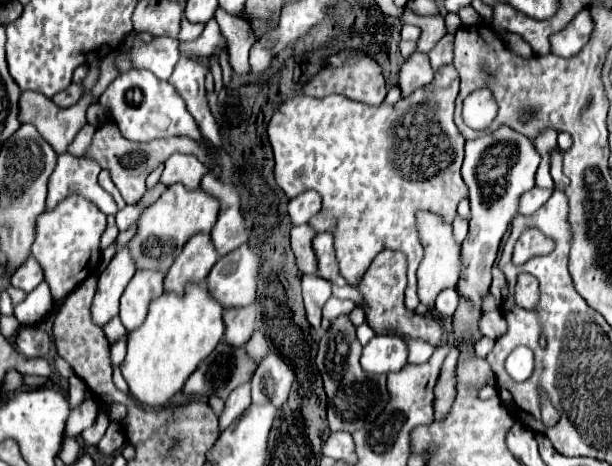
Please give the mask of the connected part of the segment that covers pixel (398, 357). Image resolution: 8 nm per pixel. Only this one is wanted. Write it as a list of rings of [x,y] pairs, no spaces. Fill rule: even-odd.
[[[373,337],[361,355],[367,373],[395,373],[407,363],[407,345],[399,337]]]

